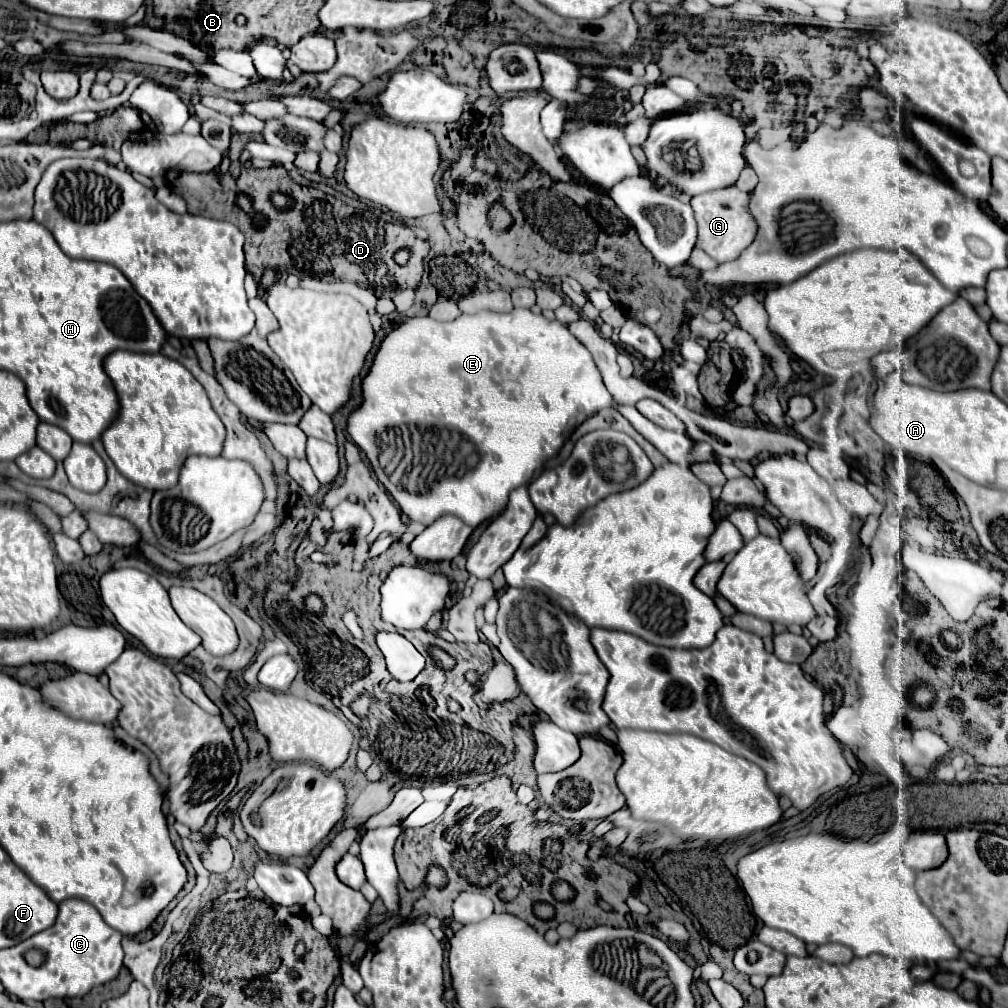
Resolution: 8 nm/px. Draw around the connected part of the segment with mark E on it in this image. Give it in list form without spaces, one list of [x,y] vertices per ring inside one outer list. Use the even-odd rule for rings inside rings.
[[[514,309],[510,313],[494,313],[494,311],[478,311],[474,315],[460,315],[458,319],[454,321],[448,321],[448,323],[440,323],[440,321],[434,321],[432,317],[412,317],[408,321],[404,321],[398,329],[394,329],[380,345],[378,353],[376,353],[376,359],[370,367],[370,373],[366,375],[364,383],[362,383],[362,389],[364,389],[364,403],[362,407],[358,407],[350,419],[348,419],[348,435],[352,437],[352,441],[366,453],[378,481],[388,489],[388,493],[394,497],[394,501],[400,505],[402,513],[408,515],[410,519],[422,523],[422,525],[430,525],[434,519],[446,515],[446,513],[452,513],[456,517],[460,517],[464,523],[476,527],[478,523],[482,523],[484,519],[490,519],[490,517],[496,517],[498,513],[502,513],[502,509],[506,509],[506,501],[508,501],[508,495],[510,491],[514,491],[516,487],[522,487],[526,483],[532,481],[536,469],[542,469],[550,459],[554,459],[560,449],[564,447],[564,443],[570,439],[570,435],[574,433],[574,429],[586,421],[588,417],[592,417],[594,413],[598,413],[600,409],[604,407],[610,407],[612,405],[612,399],[610,399],[610,393],[606,391],[604,383],[602,383],[602,377],[598,373],[598,367],[594,365],[594,359],[590,355],[590,351],[586,351],[586,347],[568,331],[568,327],[564,327],[560,321],[548,321],[546,317],[542,315],[534,315],[530,309]],[[394,423],[406,423],[406,425],[426,425],[426,427],[446,427],[450,433],[452,433],[452,439],[450,439],[450,447],[448,447],[448,453],[440,453],[440,457],[450,457],[450,461],[446,463],[446,469],[440,471],[442,475],[436,473],[436,481],[430,485],[430,487],[422,487],[420,491],[410,491],[406,487],[400,487],[400,485],[394,485],[388,475],[384,473],[384,469],[380,467],[380,461],[378,461],[378,445],[376,445],[376,439],[382,431],[388,431],[394,427]]]

